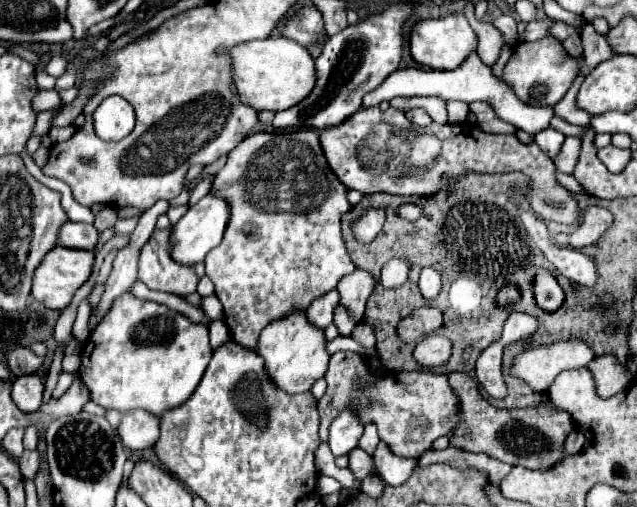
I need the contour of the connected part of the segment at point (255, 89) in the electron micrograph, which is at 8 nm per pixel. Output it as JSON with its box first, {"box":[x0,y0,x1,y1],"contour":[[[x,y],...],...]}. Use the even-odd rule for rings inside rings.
{"box":[229,36,315,110],"contour":[[[269,36],[263,40],[251,40],[239,46],[233,46],[229,50],[231,58],[231,78],[239,92],[239,100],[253,110],[287,110],[289,106],[295,106],[295,102],[301,102],[303,96],[311,92],[311,86],[315,82],[315,62],[307,54],[307,50],[281,36]]]}

